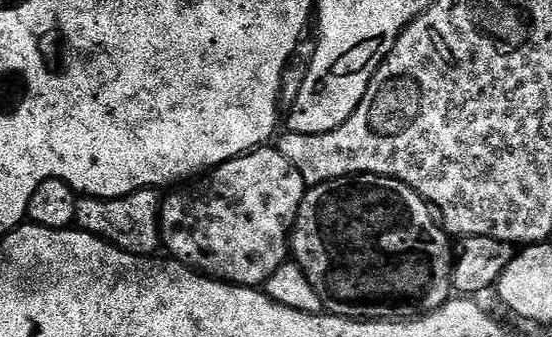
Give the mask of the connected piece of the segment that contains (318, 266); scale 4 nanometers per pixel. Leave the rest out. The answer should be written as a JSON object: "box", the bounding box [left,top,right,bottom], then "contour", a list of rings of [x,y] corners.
{"box":[291,174,455,321],"contour":[[[375,174],[343,177],[337,181],[324,182],[321,185],[306,188],[305,198],[297,212],[291,234],[292,260],[301,268],[305,278],[311,283],[311,287],[315,287],[315,295],[319,295],[322,310],[334,317],[350,317],[353,321],[411,321],[415,317],[424,317],[427,313],[434,313],[437,309],[443,308],[451,299],[454,256],[455,249],[451,244],[450,234],[445,232],[433,206],[424,197],[420,197],[407,183],[397,181],[395,178],[378,177]]]}

